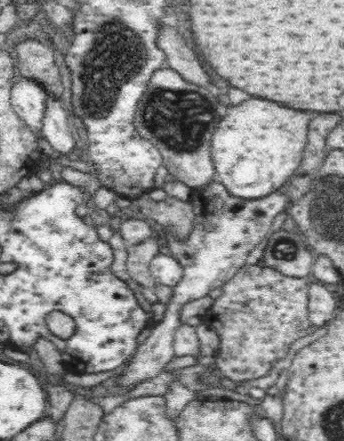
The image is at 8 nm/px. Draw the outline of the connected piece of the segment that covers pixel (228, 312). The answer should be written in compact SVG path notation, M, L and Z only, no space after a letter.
M258 263L240 267L237 273L222 285L221 295L214 299L211 308L202 316L204 323L215 330L220 337L220 346L214 359L222 376L239 383L269 375L267 371L271 369L263 367L263 363L267 363L267 355L271 359L271 353L273 353L279 360L286 355L287 349L294 341L310 334L313 330L308 318L310 284L311 278L289 277L276 269Z

